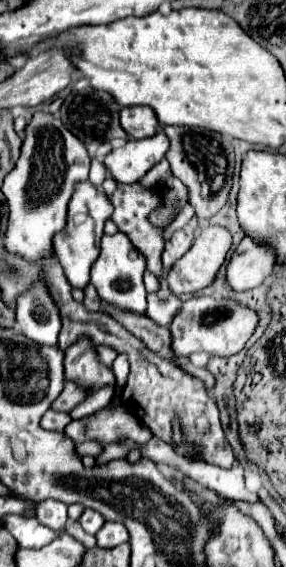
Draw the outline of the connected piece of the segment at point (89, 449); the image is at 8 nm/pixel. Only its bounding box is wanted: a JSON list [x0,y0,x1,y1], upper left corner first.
[75,441,101,457]

